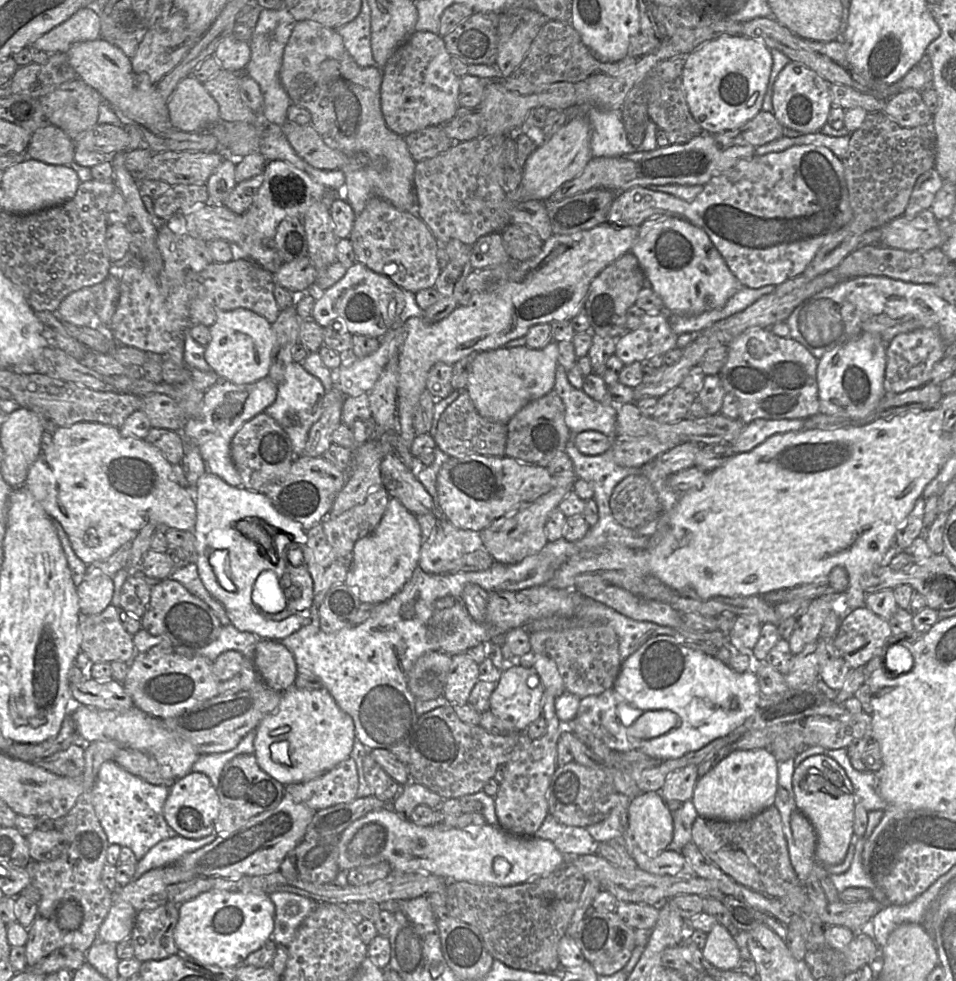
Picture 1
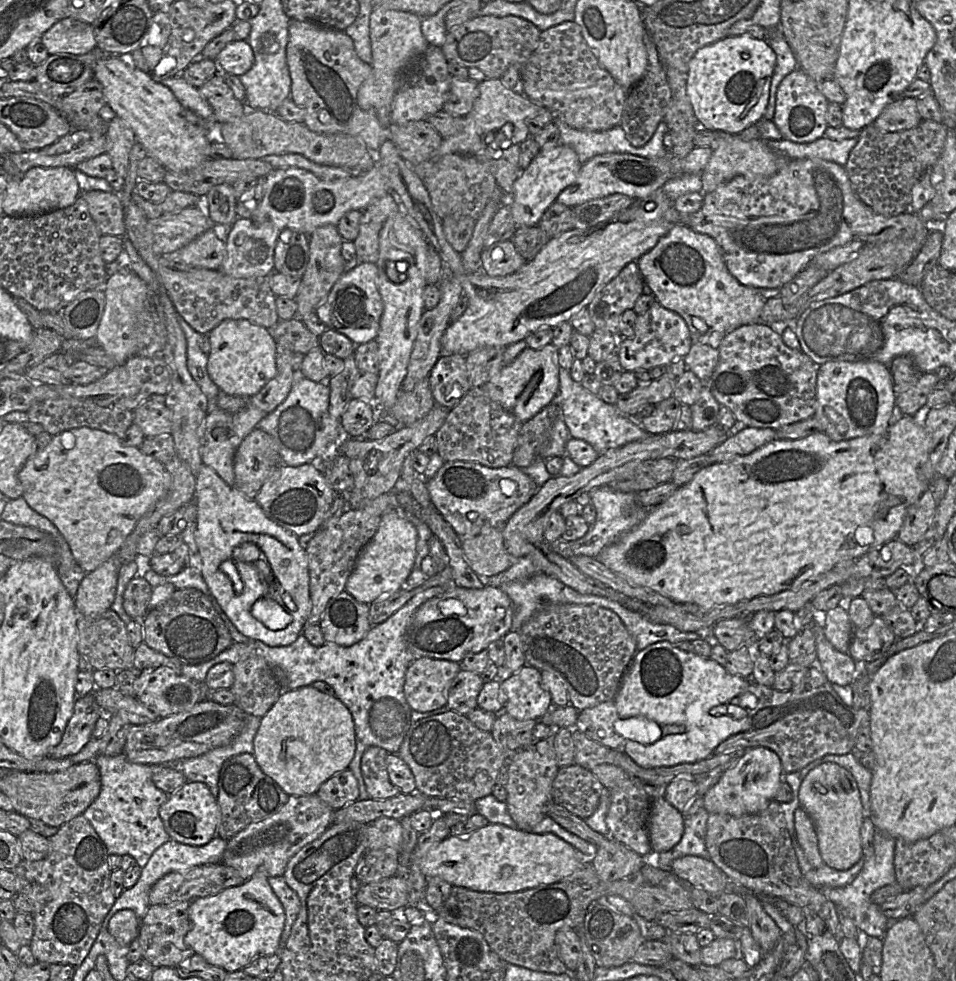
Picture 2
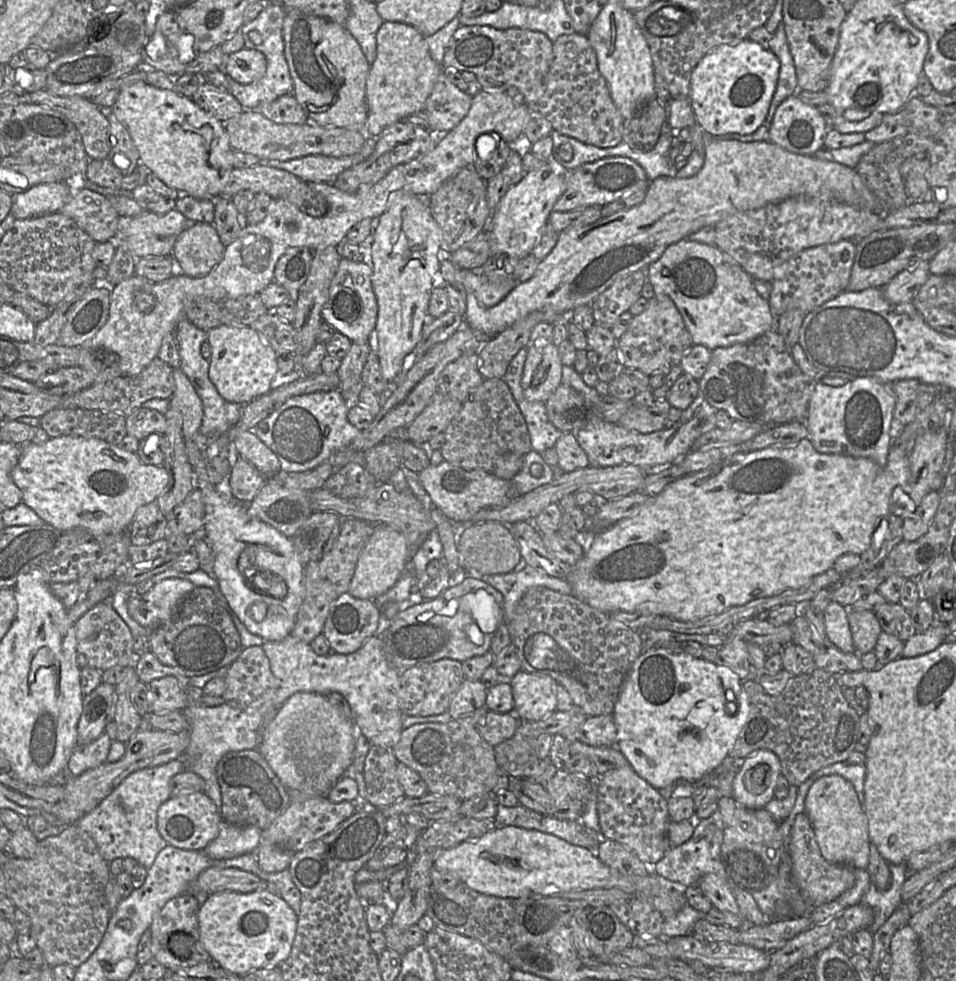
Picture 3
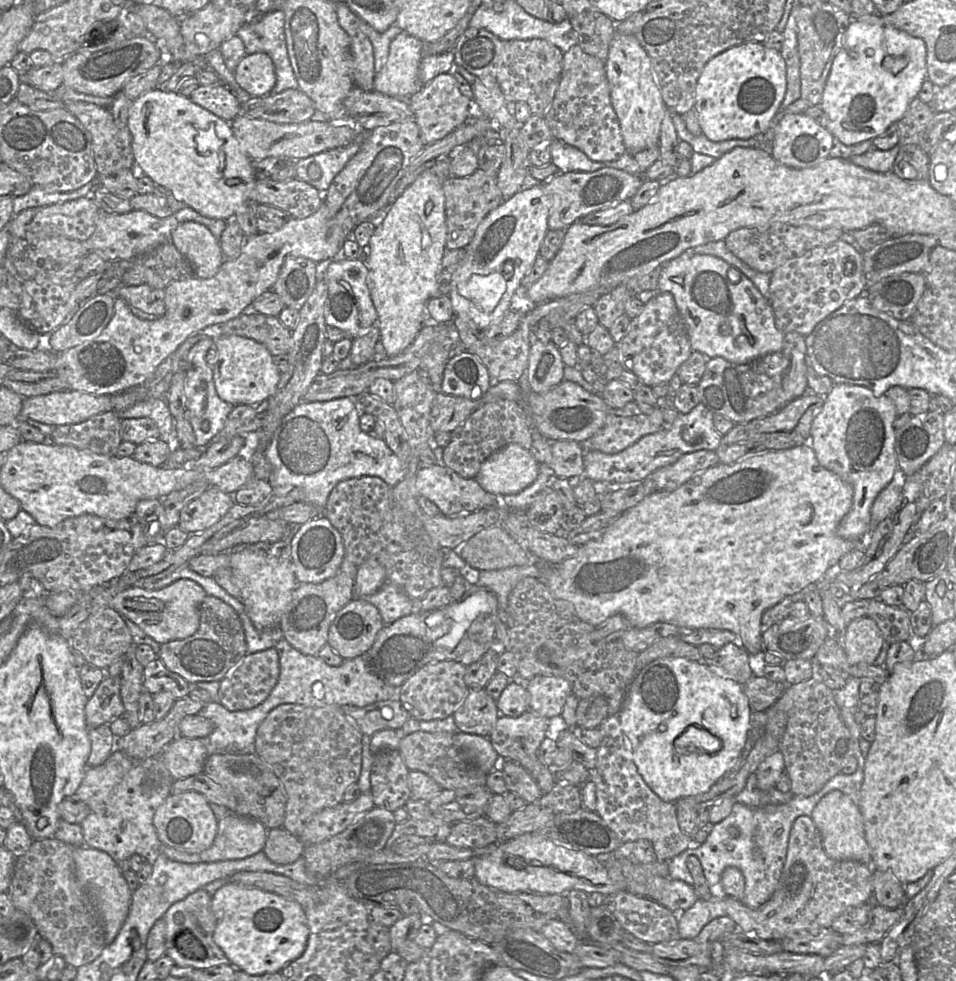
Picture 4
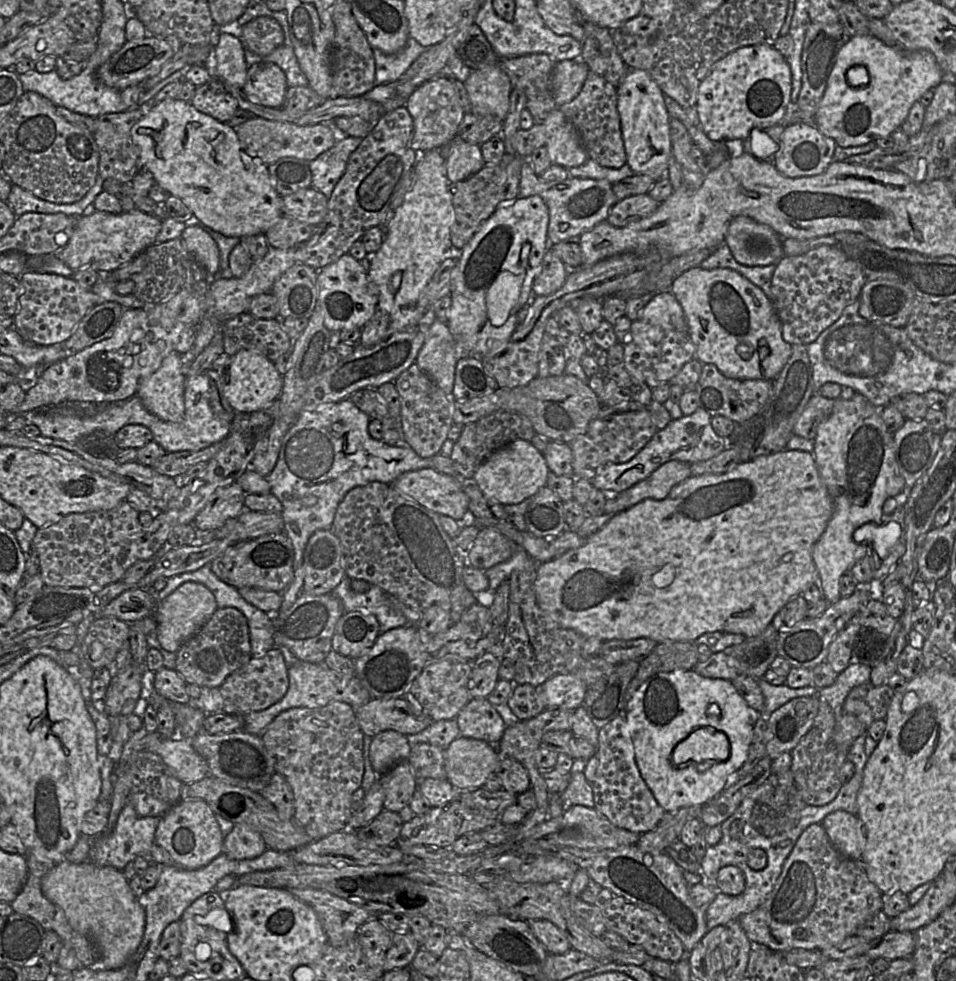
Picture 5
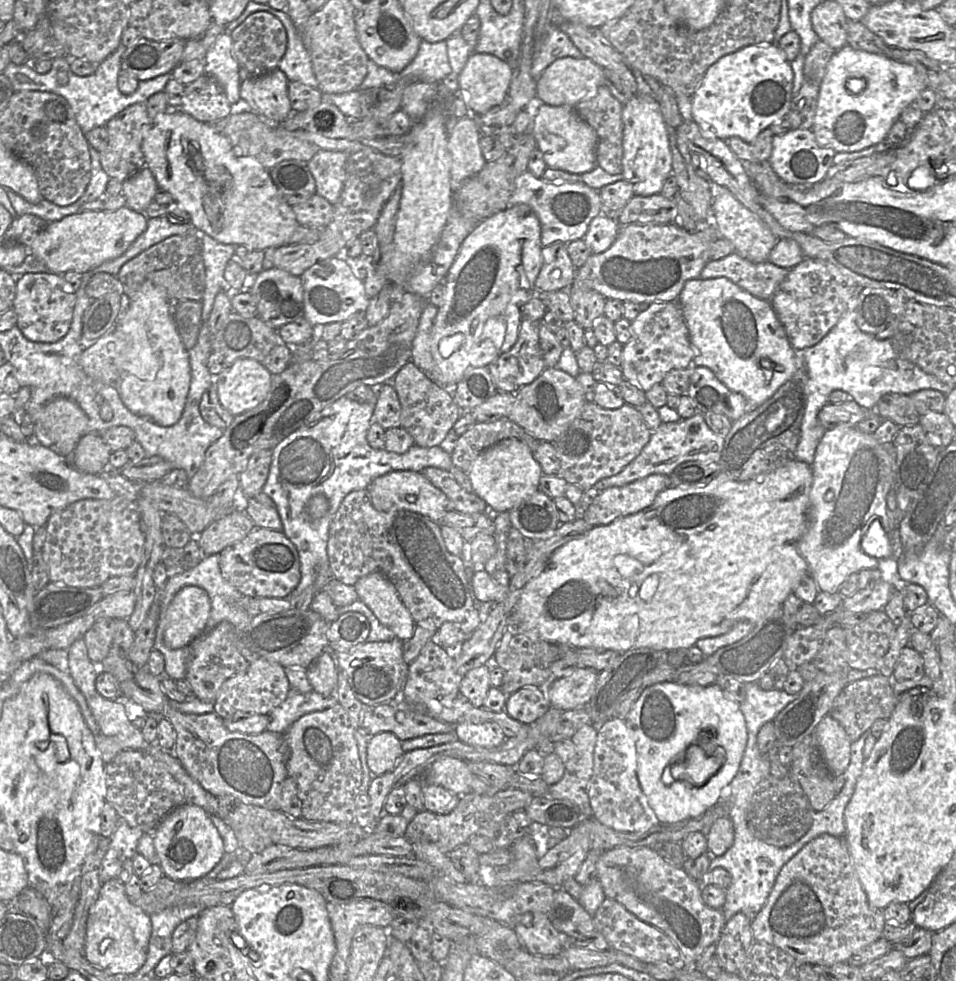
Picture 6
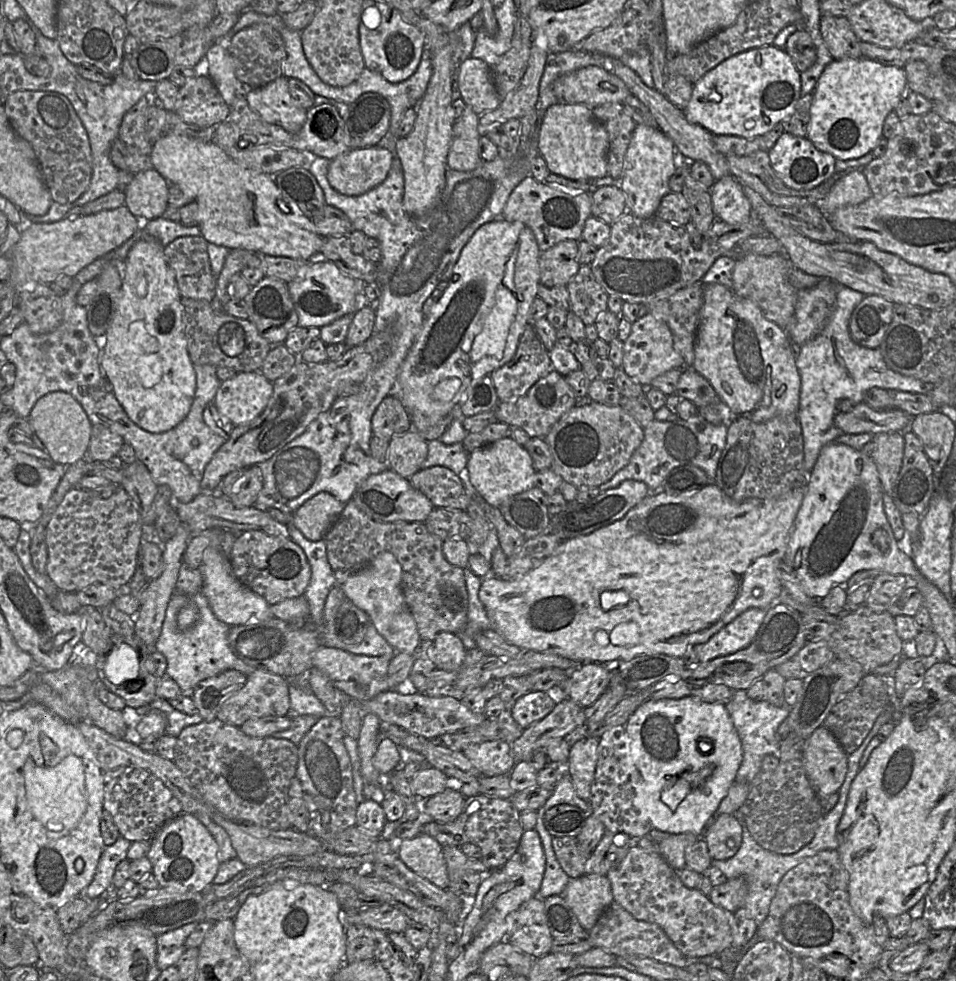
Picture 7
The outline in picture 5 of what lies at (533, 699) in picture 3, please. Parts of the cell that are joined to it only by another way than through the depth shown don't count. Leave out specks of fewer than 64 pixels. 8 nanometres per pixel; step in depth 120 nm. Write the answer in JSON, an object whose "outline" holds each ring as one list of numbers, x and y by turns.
{"outline":[[556,674,546,680,539,688,546,709,574,711,582,706,587,686,572,674]]}

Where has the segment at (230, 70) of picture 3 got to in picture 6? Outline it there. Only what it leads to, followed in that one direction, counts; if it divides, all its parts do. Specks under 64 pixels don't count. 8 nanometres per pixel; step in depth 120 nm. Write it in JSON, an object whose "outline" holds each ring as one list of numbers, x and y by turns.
{"outline":[[279,69,242,81,240,96,248,109,270,126,277,126,293,113,288,95,289,81]]}

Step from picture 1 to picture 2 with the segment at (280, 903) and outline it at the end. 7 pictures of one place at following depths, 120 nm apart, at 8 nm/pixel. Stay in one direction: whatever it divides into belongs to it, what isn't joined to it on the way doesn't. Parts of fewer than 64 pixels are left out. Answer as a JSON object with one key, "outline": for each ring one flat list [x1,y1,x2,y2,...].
{"outline":[[283,876,267,877,267,880,272,891,281,902,285,912,284,928,281,933,279,948,277,951,277,954,281,957,281,953,285,949,290,936,292,926,294,925,301,909,301,902,296,892,287,885]]}

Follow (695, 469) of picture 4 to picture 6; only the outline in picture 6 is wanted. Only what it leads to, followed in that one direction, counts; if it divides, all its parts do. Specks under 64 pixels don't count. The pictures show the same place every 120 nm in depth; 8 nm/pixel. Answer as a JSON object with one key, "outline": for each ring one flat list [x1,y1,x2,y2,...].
{"outline":[[651,474,621,487,609,487,601,491,585,511,580,511,579,517,582,517,592,527,607,525,617,518,637,513,649,507,653,504,656,496,665,488,669,488,669,485,670,476]]}

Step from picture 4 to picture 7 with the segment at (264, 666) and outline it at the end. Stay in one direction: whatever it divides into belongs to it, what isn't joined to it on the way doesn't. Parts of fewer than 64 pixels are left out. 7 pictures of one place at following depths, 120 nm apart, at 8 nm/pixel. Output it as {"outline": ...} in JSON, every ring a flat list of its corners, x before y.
{"outline":[[255,669,253,673,247,676,244,686,224,700,218,711,217,718,225,723,240,727,252,718,285,716,288,714,290,714,288,680,281,675]]}

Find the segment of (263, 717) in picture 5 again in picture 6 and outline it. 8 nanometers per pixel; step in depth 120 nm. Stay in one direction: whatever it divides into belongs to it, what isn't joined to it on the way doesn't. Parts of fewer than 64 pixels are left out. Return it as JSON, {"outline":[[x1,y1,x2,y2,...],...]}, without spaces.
{"outline":[[290,688,285,701,268,714,270,722,267,731,284,734,303,715,320,712,337,704,337,696,324,697,314,690,300,693]]}

